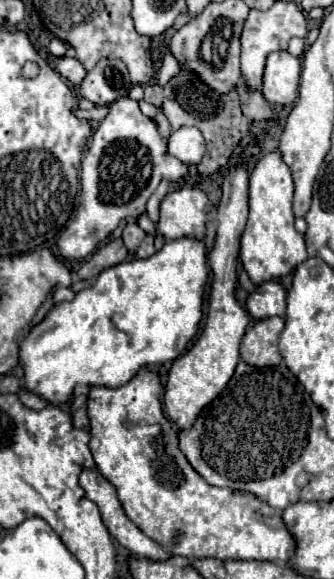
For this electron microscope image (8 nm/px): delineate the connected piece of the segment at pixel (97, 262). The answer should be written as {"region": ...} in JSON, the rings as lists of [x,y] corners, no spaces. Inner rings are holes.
{"region":[[[120,239],[110,241],[110,243],[106,243],[104,247],[100,247],[100,249],[90,257],[90,261],[86,261],[86,263],[78,269],[78,277],[80,277],[80,279],[86,279],[86,281],[92,281],[92,277],[96,277],[102,269],[112,267],[112,265],[116,265],[116,263],[122,263],[126,257],[128,257],[128,251],[126,251],[124,243],[122,243]]]}

